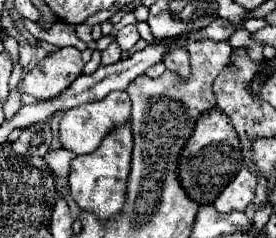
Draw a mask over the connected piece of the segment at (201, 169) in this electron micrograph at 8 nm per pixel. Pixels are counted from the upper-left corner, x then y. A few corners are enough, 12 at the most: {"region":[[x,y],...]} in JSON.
{"region":[[220,110],[200,116],[180,158],[180,180],[212,204],[244,164]]}

